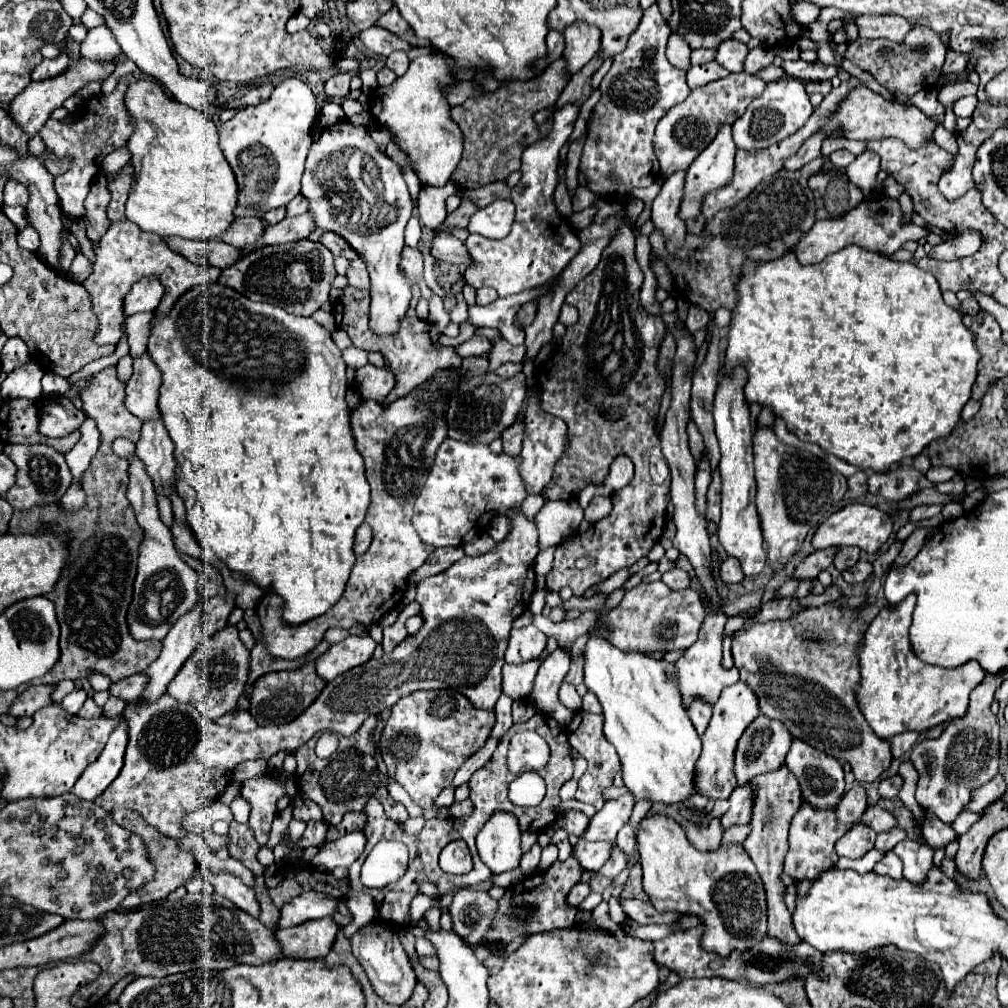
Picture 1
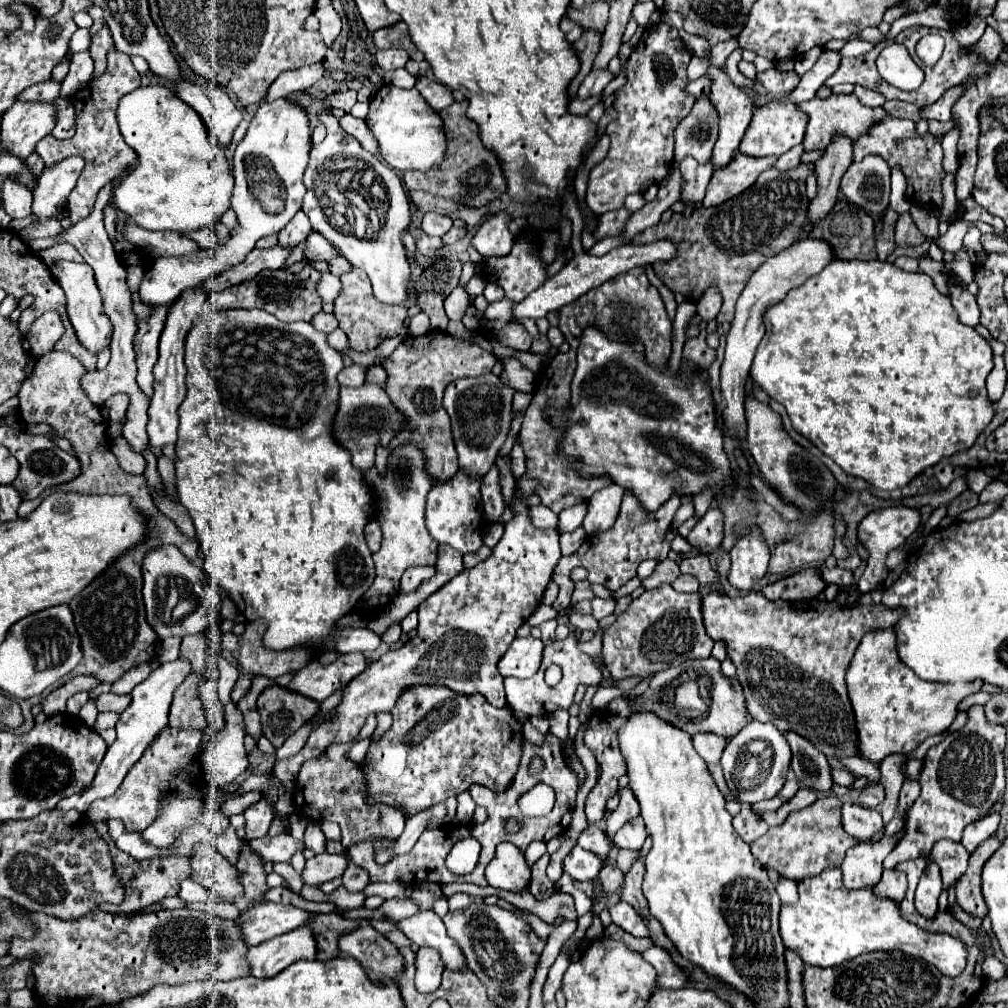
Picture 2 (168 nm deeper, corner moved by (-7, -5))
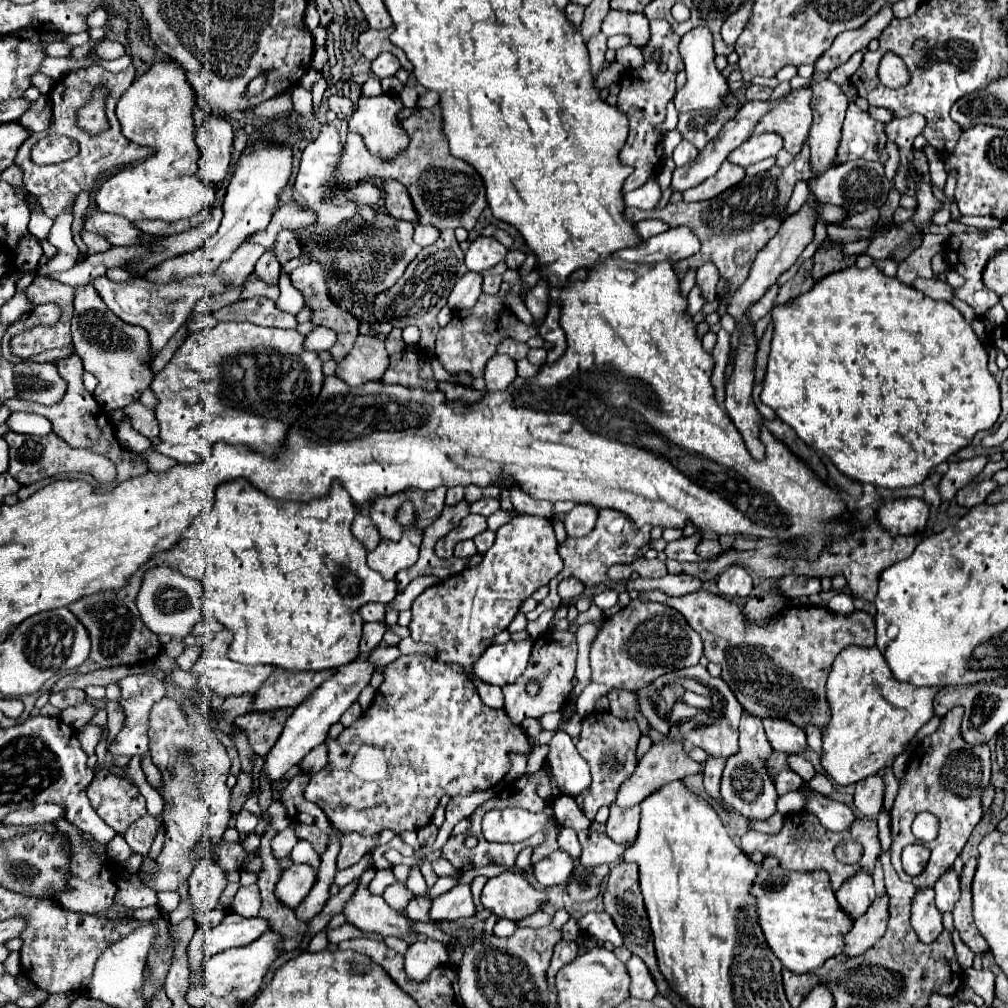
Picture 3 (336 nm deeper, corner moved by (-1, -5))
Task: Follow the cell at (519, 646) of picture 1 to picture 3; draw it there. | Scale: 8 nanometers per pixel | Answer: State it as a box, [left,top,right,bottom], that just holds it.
[472,639,532,687]

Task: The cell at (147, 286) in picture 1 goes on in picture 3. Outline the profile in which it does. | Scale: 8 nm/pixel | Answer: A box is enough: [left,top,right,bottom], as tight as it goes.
[146,143,292,283]

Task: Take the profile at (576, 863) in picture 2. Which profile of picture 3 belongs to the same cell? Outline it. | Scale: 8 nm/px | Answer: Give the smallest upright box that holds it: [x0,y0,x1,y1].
[532,851,574,887]

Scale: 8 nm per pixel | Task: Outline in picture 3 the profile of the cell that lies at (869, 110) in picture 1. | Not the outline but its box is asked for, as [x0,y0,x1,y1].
[752,89,812,155]

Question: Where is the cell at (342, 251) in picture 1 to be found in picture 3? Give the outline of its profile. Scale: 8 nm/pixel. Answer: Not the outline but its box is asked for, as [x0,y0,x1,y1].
[270,231,302,265]

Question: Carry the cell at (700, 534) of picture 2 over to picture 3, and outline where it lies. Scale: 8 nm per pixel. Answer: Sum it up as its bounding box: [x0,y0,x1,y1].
[664,535,700,561]

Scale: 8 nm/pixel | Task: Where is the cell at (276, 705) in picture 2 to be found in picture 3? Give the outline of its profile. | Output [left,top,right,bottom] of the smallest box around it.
[234,709,292,757]

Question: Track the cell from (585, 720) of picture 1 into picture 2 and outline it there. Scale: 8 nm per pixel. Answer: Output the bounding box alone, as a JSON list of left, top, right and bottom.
[584,709,626,823]

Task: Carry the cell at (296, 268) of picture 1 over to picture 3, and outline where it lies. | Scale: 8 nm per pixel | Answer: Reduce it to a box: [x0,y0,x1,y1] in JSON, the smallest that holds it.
[214,297,296,327]

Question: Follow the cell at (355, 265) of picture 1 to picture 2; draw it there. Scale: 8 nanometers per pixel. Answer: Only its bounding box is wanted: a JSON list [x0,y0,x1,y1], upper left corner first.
[330,257,352,277]

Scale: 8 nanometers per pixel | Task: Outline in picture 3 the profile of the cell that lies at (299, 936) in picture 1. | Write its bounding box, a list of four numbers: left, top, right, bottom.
[190,931,284,1001]

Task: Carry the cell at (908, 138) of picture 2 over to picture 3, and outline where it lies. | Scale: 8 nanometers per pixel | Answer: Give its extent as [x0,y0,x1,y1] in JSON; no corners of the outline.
[838,101,886,163]

